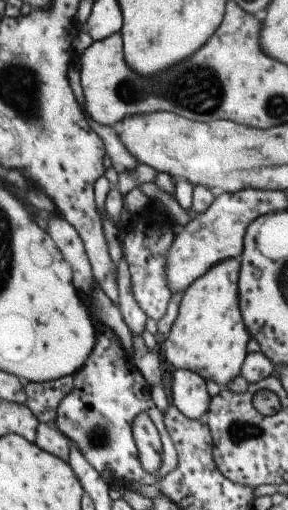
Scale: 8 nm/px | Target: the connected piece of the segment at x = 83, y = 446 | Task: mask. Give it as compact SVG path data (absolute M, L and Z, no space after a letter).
M100 320L94 322L94 346L84 364L71 375L72 390L58 402L54 424L107 484L111 479L118 478L122 483L136 482L146 486L153 476L144 472L139 463L131 429L134 417L140 412L148 414L158 431L161 440L159 473L174 470L177 465L174 445L166 432L163 414L150 396L150 387L134 366L133 360L118 344L112 330L108 330Z

